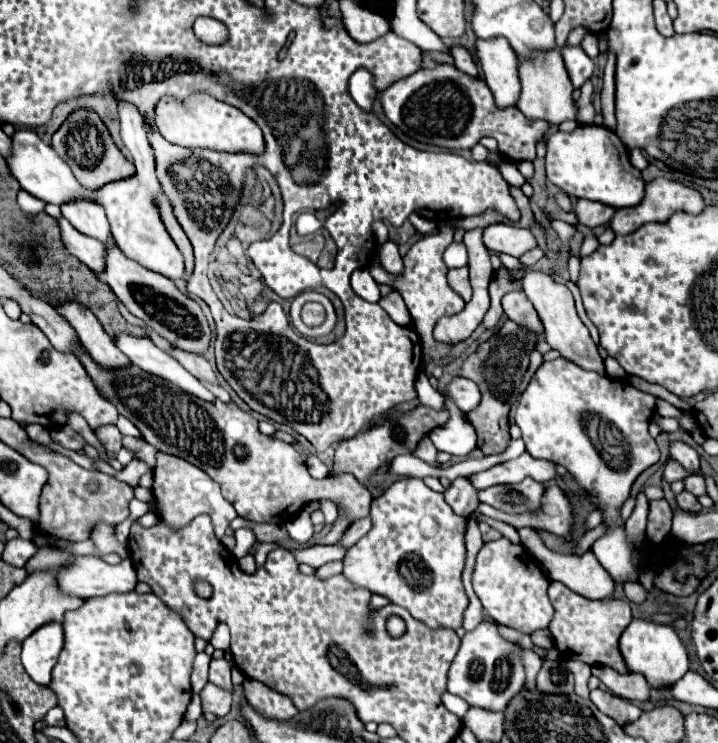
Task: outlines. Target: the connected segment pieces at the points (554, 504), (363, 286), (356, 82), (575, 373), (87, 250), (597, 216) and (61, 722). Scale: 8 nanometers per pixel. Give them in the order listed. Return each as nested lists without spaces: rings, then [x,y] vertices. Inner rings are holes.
[[[550,486],[544,490],[544,500],[536,512],[506,514],[488,504],[480,504],[480,512],[484,516],[490,516],[490,518],[510,524],[516,530],[518,528],[534,528],[534,530],[552,532],[556,536],[568,536],[570,526],[572,526],[572,506],[570,506],[566,494],[558,486]]]
[[[356,270],[352,274],[352,288],[354,292],[364,298],[366,302],[378,302],[380,300],[380,290],[378,284],[374,282],[374,278],[370,276],[368,270]]]
[[[360,68],[352,74],[352,78],[350,78],[350,96],[360,106],[360,110],[364,110],[364,112],[372,110],[376,90],[374,90],[374,84],[372,84],[372,74],[368,70]]]
[[[556,358],[538,368],[534,380],[520,396],[514,416],[514,422],[522,430],[522,440],[528,454],[532,458],[550,460],[564,466],[578,482],[582,494],[598,510],[602,510],[606,534],[594,542],[592,552],[616,584],[638,580],[632,566],[632,550],[626,540],[620,508],[630,496],[634,480],[660,458],[660,450],[654,438],[648,434],[648,420],[652,418],[654,408],[656,396],[644,394],[628,382],[584,370],[566,358]],[[586,418],[592,420],[586,422]]]
[[[64,216],[56,218],[58,222],[58,228],[60,228],[60,234],[62,234],[62,242],[64,246],[80,260],[84,262],[90,270],[94,272],[104,272],[104,244],[90,238],[90,236],[84,236],[80,234]]]
[[[580,198],[574,204],[574,214],[576,214],[580,224],[584,224],[588,228],[596,228],[596,226],[606,226],[610,222],[614,210],[604,206],[604,204],[600,204],[600,202]]]
[[[56,706],[56,708],[52,708],[52,712],[48,712],[48,714],[46,714],[44,724],[48,724],[48,726],[66,726],[64,712],[62,712],[58,706]]]

